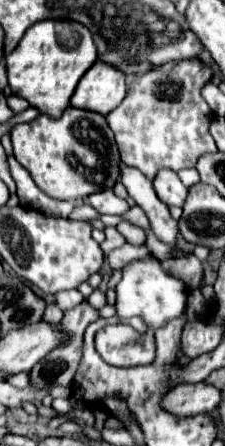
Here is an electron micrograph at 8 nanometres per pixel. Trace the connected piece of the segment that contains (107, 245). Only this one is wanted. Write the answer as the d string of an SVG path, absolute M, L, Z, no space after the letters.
M105 228L105 242L101 244L101 250L105 252L105 254L109 254L111 250L115 250L115 248L119 248L119 246L123 246L125 244L125 240L123 240L123 236L115 230L115 228Z

